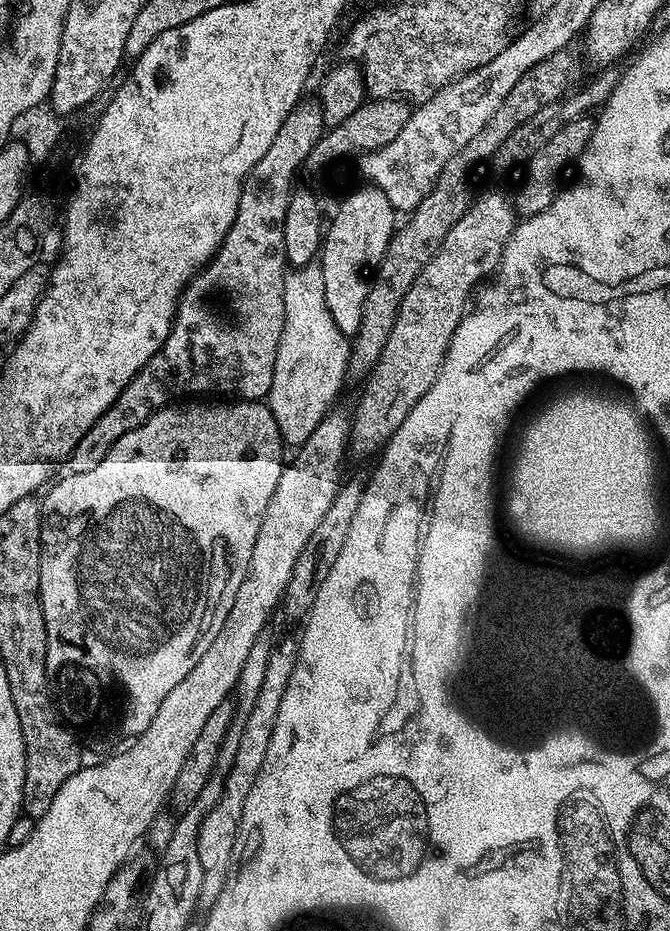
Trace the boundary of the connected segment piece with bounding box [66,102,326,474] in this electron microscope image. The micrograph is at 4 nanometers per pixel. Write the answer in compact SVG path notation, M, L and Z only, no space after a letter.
M301 102L293 108L291 114L282 122L278 134L274 134L274 142L262 158L252 168L250 175L244 179L244 187L240 189L238 214L221 242L220 248L211 260L188 281L176 305L176 319L172 322L172 333L160 347L160 352L118 394L118 398L78 438L78 446L68 456L67 471L71 474L86 474L86 470L94 470L100 465L102 458L110 454L114 442L122 438L122 434L130 434L142 422L146 422L159 410L171 405L177 398L184 398L187 392L217 392L220 398L238 400L263 401L267 397L270 386L274 382L274 358L278 354L278 346L284 329L284 277L286 261L284 243L282 242L282 226L286 222L286 206L290 206L290 194L294 187L292 179L299 168L303 169L308 162L312 147L320 141L326 129L324 115L320 112L319 103Z

